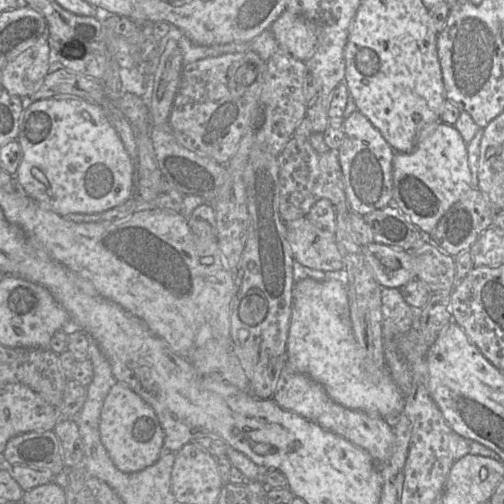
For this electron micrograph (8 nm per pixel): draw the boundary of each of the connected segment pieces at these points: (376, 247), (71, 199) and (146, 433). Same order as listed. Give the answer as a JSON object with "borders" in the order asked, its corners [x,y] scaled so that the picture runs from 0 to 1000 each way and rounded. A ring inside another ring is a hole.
{"borders":[[[[738,480],[718,488],[722,512],[758,569],[796,571],[825,552],[813,498]]],[[[149,190],[56,200],[34,278],[44,298],[44,315],[30,345],[36,373],[119,429],[202,423],[240,407],[266,385],[266,317],[194,206]]],[[[238,756],[220,770],[206,796],[198,867],[226,923],[248,938],[272,937],[304,923],[323,897],[325,857],[306,813]]]]}

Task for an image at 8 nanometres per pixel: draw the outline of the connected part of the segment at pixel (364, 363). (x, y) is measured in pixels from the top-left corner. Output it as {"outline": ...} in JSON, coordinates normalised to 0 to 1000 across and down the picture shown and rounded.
{"outline":[[[589,552],[579,577],[579,623],[567,685],[571,738],[605,742],[647,776],[673,804],[780,837],[796,819],[804,784],[778,752],[768,726],[748,728],[730,720],[726,700],[710,679],[698,649],[690,577],[683,554],[627,556]]]}

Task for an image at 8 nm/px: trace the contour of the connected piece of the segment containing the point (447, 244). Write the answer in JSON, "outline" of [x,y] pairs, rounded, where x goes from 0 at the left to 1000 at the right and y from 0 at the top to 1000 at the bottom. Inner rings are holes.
{"outline":[[[933,373],[921,381],[893,415],[875,431],[853,474],[873,496],[899,510],[933,494],[952,464],[974,450],[992,415],[982,413],[964,387],[948,373]]]}

